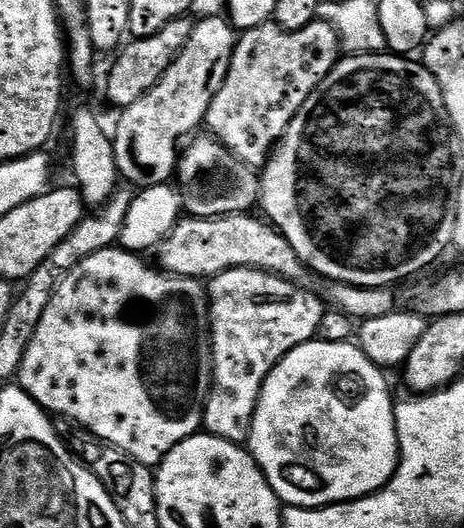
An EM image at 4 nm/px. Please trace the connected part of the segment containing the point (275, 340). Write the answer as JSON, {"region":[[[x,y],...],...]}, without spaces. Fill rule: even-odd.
{"region":[[[231,268],[207,281],[208,306],[212,310],[212,389],[204,407],[203,431],[226,442],[243,445],[252,432],[252,416],[268,375],[299,344],[317,339],[326,304],[319,295],[295,280],[284,280],[260,268]]]}

